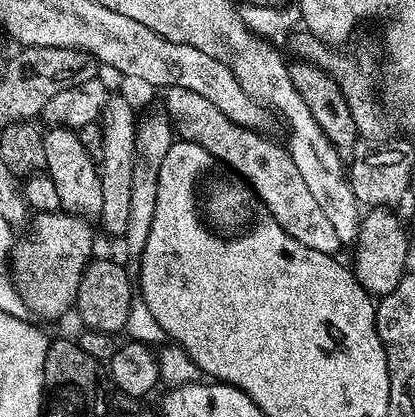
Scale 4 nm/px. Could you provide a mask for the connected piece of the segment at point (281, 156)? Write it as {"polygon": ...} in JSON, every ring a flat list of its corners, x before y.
{"polygon":[[171,87,164,95,163,111,172,123,174,132,184,142,207,149,207,153,214,155,218,163,244,180,273,219,279,221,279,225,283,225,285,232,295,237,295,241,307,245,307,249,315,249,331,256,336,256,337,250,342,250,343,245,339,241,339,233,335,233,335,225,331,225,327,213,323,213,319,201,315,201,311,189,307,189,303,173,295,169,295,161,291,161,288,150,282,144,280,147,279,144,272,143,260,130,235,124,231,117,221,113,206,97,191,89]]}

